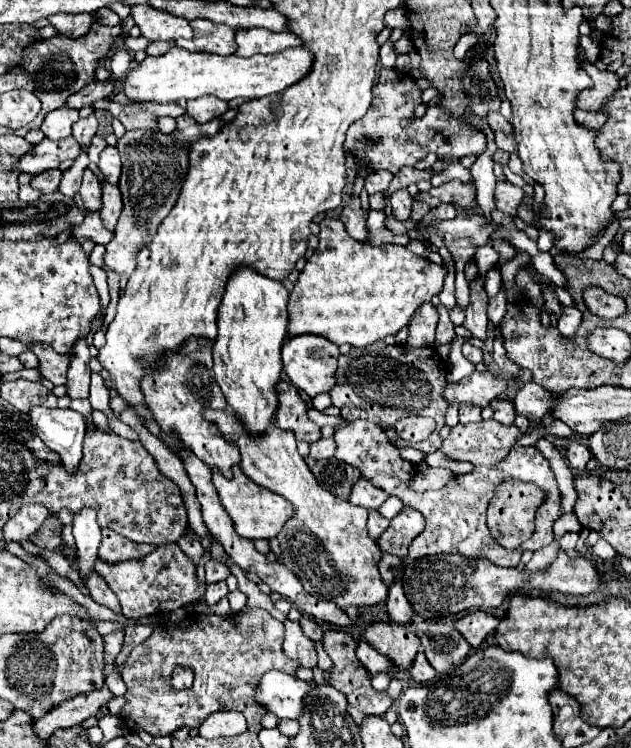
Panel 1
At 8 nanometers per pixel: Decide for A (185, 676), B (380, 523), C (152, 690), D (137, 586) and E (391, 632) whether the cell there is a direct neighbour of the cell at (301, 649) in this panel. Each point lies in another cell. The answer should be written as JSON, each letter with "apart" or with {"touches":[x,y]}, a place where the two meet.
{"A":"apart","B":"apart","C":{"touches":[282,647]},"D":"apart","E":"apart"}

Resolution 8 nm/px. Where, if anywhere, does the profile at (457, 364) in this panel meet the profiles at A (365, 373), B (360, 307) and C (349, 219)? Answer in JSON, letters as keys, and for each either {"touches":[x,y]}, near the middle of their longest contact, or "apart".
{"A":{"touches":[446,374]},"B":"apart","C":"apart"}

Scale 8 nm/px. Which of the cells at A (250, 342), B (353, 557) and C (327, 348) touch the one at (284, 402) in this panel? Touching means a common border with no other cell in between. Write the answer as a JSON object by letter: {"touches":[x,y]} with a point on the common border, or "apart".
{"A":{"touches":[277,400]},"B":{"touches":[287,430]},"C":{"touches":[292,383]}}

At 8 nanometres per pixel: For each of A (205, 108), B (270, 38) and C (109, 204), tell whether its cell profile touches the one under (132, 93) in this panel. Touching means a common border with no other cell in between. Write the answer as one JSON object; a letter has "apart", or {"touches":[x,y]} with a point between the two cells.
{"A":{"touches":[209,95]},"B":{"touches":[266,54]},"C":"apart"}

